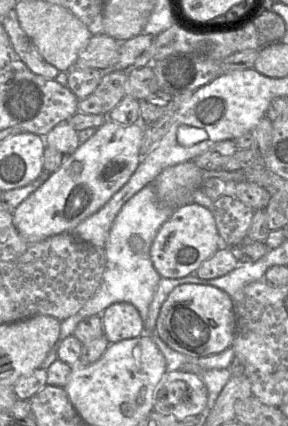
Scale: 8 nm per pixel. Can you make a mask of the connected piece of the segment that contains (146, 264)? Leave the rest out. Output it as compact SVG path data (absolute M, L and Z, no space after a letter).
M151 184L144 186L124 204L113 221L105 244L106 265L100 288L76 314L61 322L59 338L42 363L41 369L47 370L58 359L57 352L61 342L73 335L80 321L92 315L101 315L107 307L114 303L132 304L145 324L149 306L161 278L152 264L150 248L159 229L174 210L176 209L159 201Z

